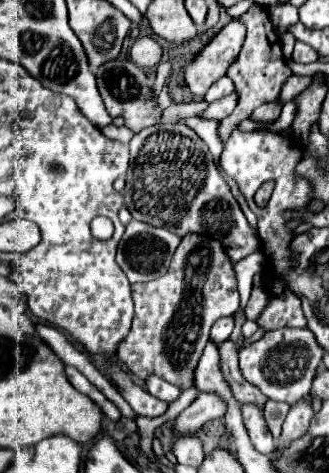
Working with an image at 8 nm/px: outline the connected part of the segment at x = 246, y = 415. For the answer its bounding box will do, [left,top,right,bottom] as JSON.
[241,404,275,456]

